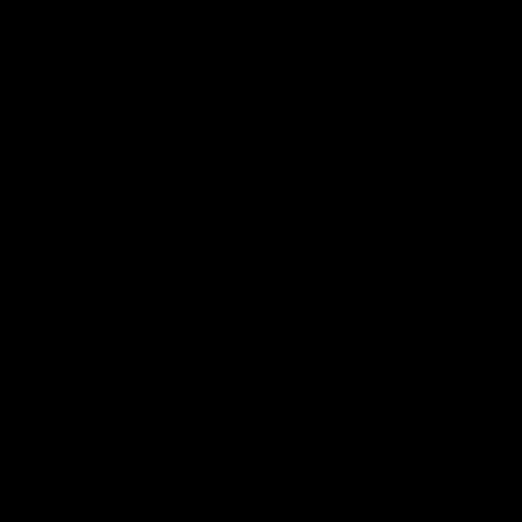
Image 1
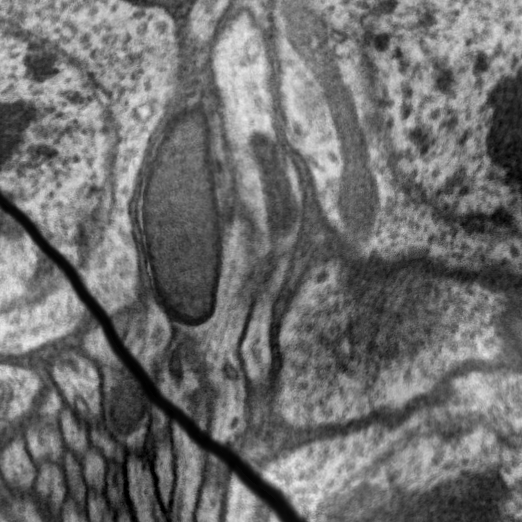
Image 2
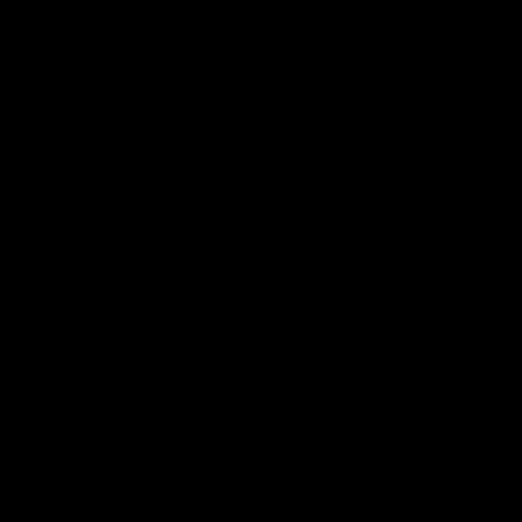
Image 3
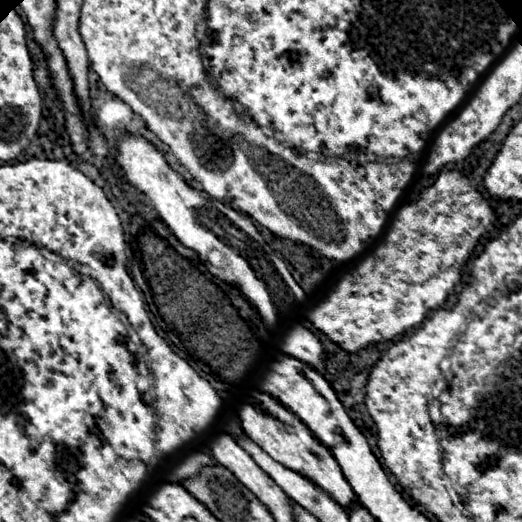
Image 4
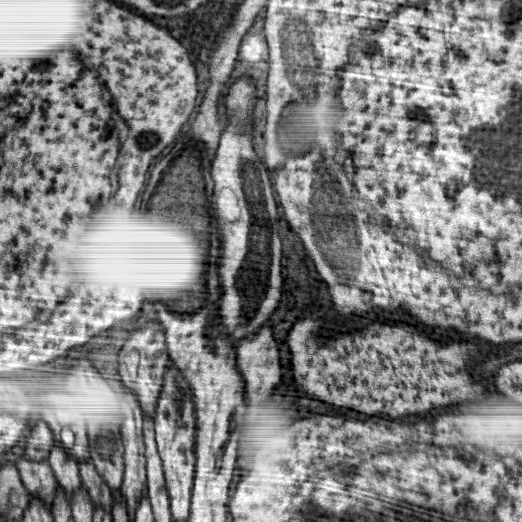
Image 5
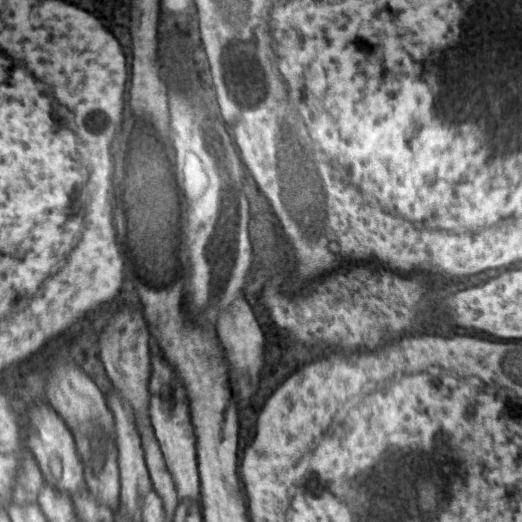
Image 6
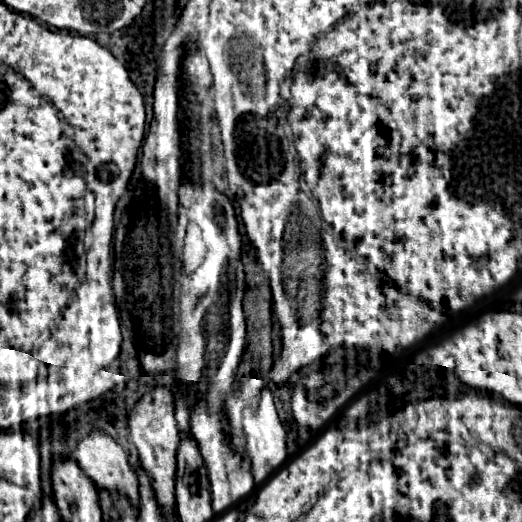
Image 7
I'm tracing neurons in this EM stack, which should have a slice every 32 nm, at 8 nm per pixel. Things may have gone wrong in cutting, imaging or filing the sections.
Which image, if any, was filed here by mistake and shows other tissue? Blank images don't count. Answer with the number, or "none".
none

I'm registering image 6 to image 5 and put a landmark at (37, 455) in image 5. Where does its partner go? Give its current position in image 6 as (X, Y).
(25, 494)

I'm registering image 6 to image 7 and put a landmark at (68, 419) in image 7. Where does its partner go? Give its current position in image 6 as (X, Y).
(42, 360)

